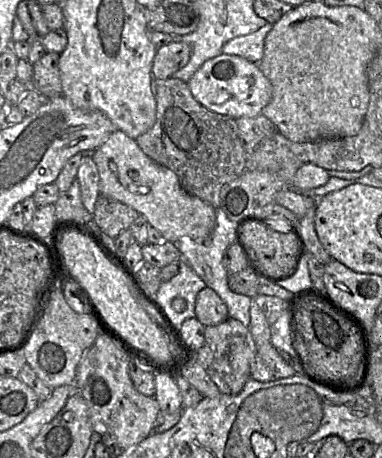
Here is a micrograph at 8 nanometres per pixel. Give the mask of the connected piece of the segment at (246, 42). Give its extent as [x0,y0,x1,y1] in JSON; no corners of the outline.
[222,23,273,64]

